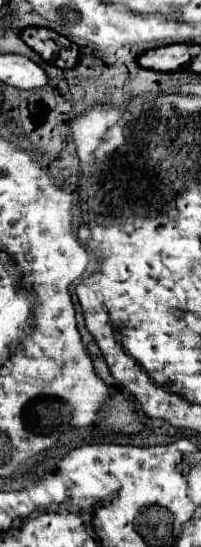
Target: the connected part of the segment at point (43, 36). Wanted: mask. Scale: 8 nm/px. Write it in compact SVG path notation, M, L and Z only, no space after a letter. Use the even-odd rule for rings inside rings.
M25 28L21 38L43 60L59 68L73 68L79 62L79 46L51 28Z

